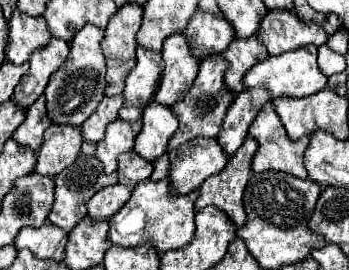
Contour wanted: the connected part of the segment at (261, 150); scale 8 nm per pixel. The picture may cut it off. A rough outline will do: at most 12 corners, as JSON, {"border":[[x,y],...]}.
{"border":[[270,102],[250,124],[254,172],[308,176],[310,136],[290,140]]}

